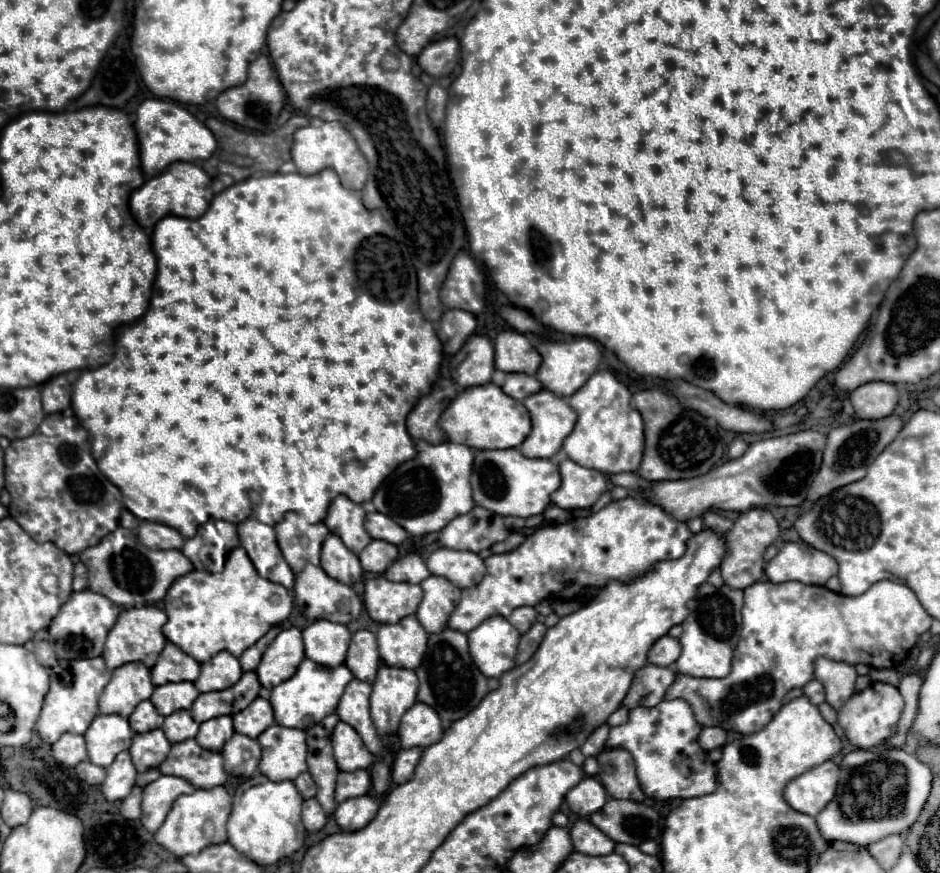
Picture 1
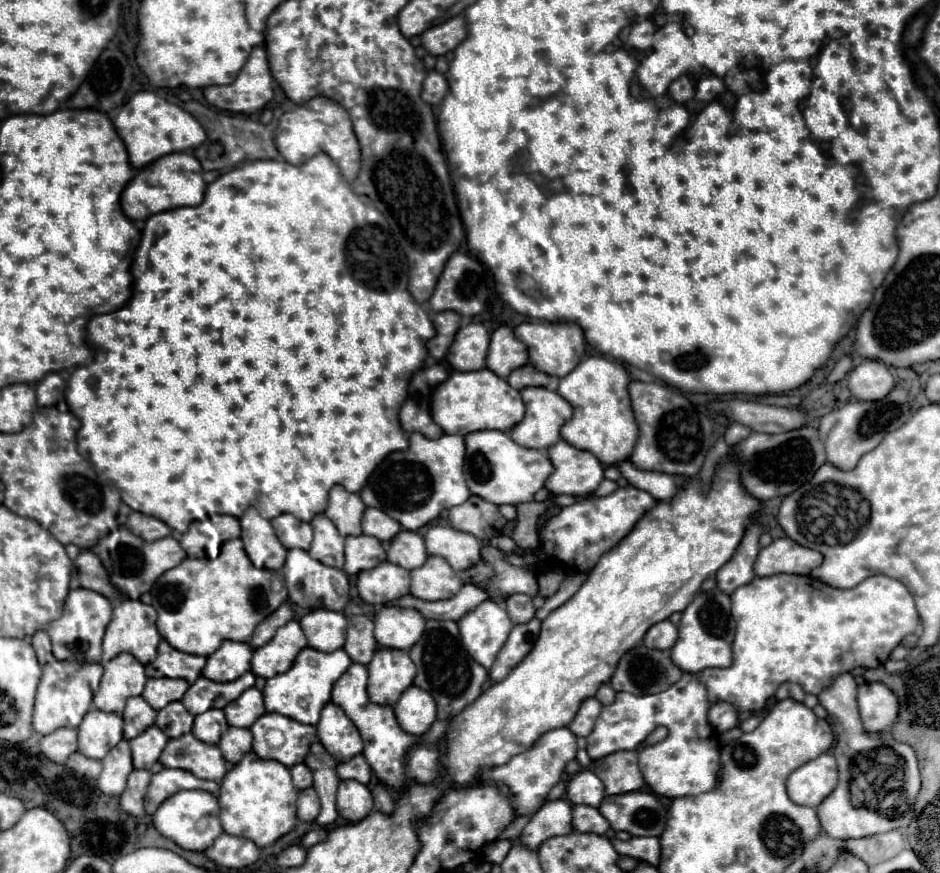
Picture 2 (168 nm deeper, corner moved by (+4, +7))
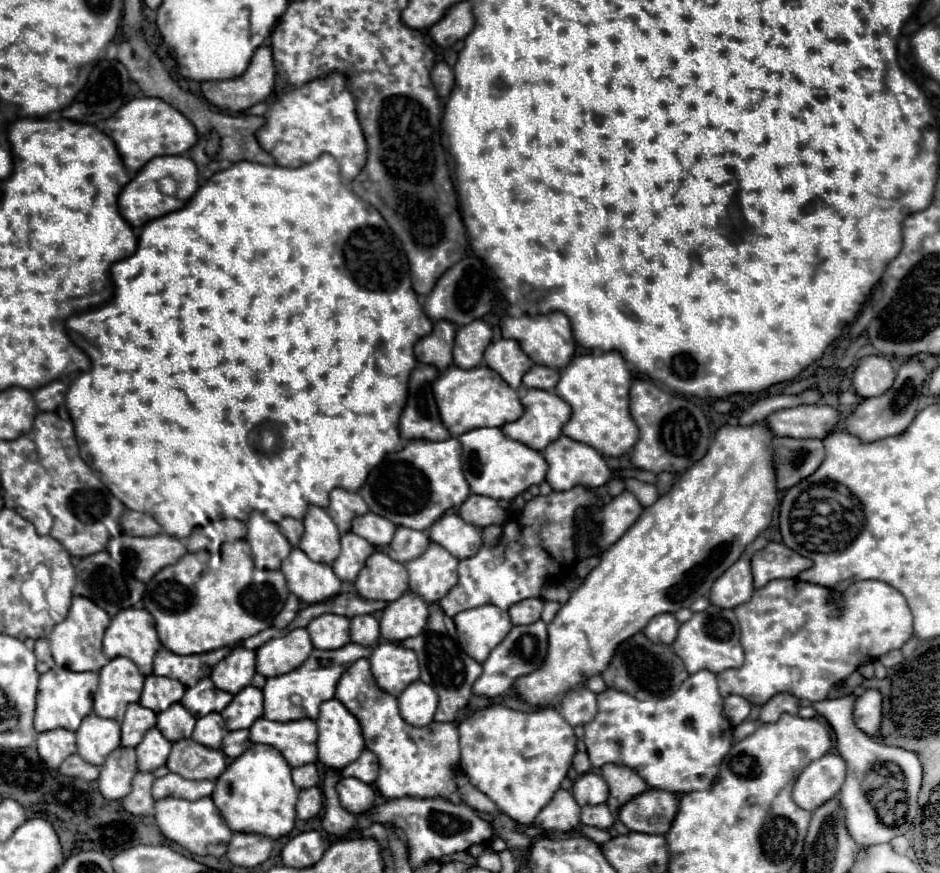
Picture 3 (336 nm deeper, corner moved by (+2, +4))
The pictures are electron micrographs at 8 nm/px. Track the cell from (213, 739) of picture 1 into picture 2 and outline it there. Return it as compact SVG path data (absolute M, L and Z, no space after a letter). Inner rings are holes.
M208 709L208 713L202 713L202 715L194 717L192 733L200 741L216 745L226 729L228 729L228 723L226 723L224 711L222 709Z

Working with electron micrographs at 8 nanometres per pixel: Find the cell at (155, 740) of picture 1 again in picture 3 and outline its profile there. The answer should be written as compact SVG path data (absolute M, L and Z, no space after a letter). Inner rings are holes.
M150 728L144 736L144 740L136 746L138 770L154 772L158 766L166 764L170 748L172 748L172 742L166 740L158 728Z

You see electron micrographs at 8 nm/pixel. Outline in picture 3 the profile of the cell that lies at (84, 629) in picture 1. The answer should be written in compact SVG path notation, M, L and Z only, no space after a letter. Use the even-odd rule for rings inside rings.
M74 596L66 620L56 624L52 634L48 636L54 662L74 672L88 672L88 670L98 672L102 666L108 664L108 658L102 652L102 636L108 624L110 624L110 616L106 616L102 608L98 608L92 600L86 600L84 596Z

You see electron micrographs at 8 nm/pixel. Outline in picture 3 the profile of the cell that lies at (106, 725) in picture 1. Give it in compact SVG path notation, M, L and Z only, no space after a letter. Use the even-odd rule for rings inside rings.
M90 712L76 730L76 744L78 756L82 756L88 764L100 766L106 756L120 746L120 724Z

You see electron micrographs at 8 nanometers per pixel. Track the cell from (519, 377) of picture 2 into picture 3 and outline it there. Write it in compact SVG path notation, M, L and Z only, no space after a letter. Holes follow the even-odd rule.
M534 364L530 368L530 372L526 372L524 376L524 386L526 388L542 388L542 390L554 390L556 382L558 382L560 372L556 368L548 368L542 364Z

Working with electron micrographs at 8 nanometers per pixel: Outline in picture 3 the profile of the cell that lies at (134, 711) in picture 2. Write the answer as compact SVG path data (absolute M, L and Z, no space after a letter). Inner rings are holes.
M130 704L122 722L122 746L138 746L146 730L156 726L156 714L140 704Z

